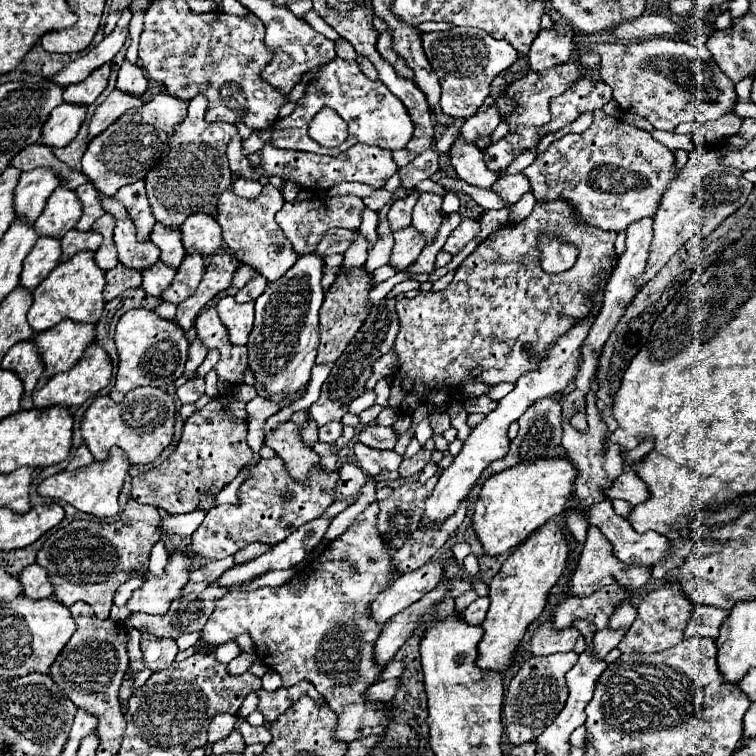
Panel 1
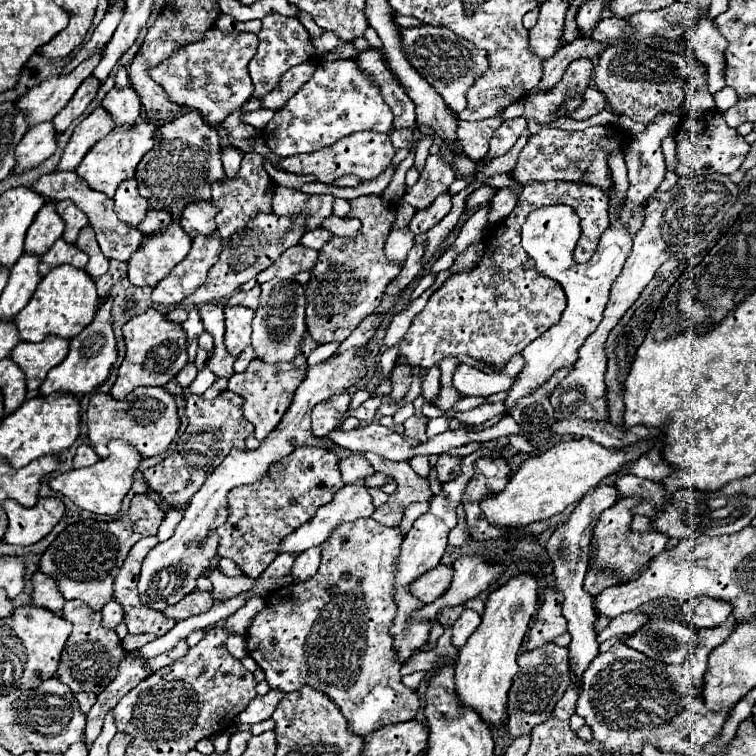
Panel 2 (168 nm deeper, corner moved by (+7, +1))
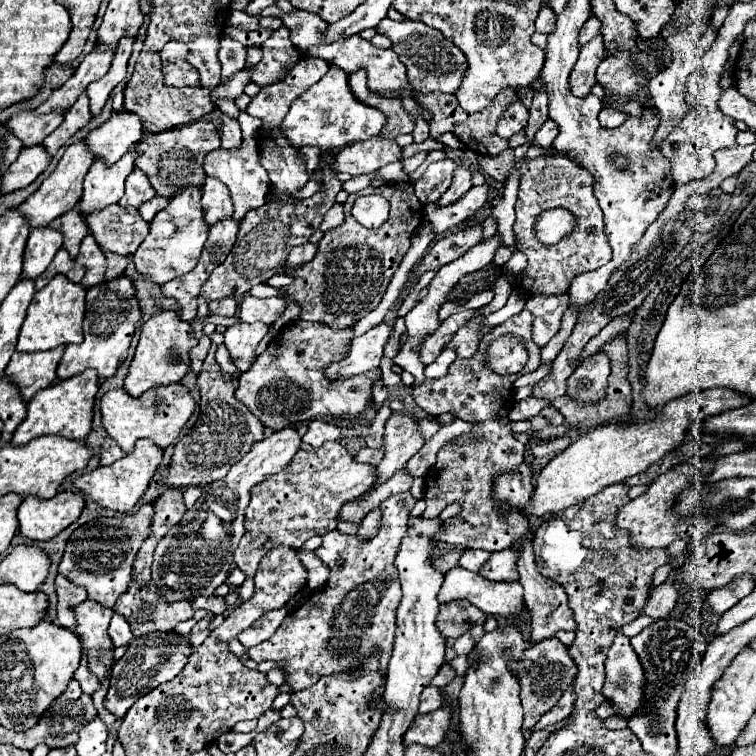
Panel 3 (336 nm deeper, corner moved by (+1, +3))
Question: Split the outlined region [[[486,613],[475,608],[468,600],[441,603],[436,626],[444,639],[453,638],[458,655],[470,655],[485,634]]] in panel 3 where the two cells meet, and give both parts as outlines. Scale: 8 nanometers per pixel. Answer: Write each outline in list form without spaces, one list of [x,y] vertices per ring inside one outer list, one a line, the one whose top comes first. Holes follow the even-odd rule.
[[[453,600],[440,604],[436,626],[444,639],[457,640],[474,625],[484,625],[487,620],[486,613],[475,608],[468,600]]]
[[[474,625],[473,628],[470,628],[468,632],[462,634],[462,636],[454,642],[453,648],[456,654],[470,655],[484,634],[485,630],[483,625]]]

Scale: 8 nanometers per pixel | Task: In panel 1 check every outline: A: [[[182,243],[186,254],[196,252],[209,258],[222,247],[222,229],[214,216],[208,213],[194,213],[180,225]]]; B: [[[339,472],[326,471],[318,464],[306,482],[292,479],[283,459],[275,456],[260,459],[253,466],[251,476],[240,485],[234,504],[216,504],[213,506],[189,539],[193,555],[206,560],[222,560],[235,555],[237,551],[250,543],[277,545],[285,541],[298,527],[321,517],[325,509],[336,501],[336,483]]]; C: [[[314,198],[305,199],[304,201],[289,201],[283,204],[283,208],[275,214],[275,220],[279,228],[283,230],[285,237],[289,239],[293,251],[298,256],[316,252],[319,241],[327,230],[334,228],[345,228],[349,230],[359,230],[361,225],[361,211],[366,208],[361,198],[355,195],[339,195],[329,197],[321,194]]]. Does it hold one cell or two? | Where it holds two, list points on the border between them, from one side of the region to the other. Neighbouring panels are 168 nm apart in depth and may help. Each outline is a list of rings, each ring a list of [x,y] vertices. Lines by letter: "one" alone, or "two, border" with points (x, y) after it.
A: one
B: one
C: one

